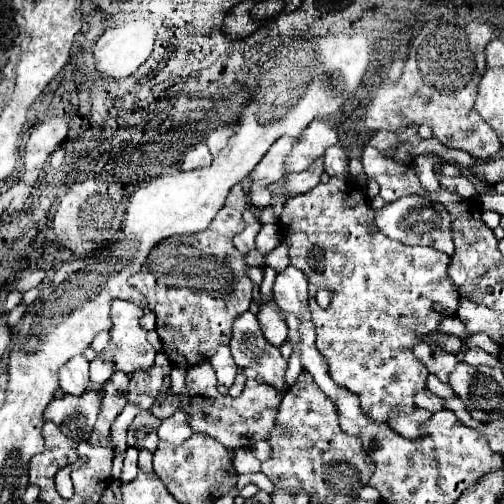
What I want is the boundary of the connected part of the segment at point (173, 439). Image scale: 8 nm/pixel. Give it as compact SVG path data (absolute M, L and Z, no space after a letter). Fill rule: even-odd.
M175 412L173 416L169 416L167 420L161 422L157 434L161 440L165 440L169 444L183 444L193 432L187 424L187 416L183 412Z

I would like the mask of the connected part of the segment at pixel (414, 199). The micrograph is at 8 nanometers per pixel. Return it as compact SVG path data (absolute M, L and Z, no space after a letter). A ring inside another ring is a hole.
M403 196L395 202L385 204L381 210L375 212L375 224L379 230L389 236L391 240L403 242L403 244L419 244L419 246L431 246L439 252L453 254L453 236L451 236L451 218L443 204L425 200L423 196Z

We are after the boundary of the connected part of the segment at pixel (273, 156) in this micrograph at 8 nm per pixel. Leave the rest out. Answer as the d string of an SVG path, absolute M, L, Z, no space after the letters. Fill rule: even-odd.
M281 136L267 152L267 156L257 164L257 168L249 174L253 184L259 186L269 186L271 182L277 182L283 176L283 160L287 152L291 150L291 144L295 140L289 136Z

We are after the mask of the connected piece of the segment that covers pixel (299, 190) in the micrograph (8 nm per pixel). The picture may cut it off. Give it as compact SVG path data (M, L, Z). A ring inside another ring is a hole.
M317 158L305 172L299 172L299 174L291 174L287 178L287 186L281 194L281 198L291 198L295 194L303 194L303 192L309 192L311 188L315 188L319 184L319 178L323 174L323 158Z

